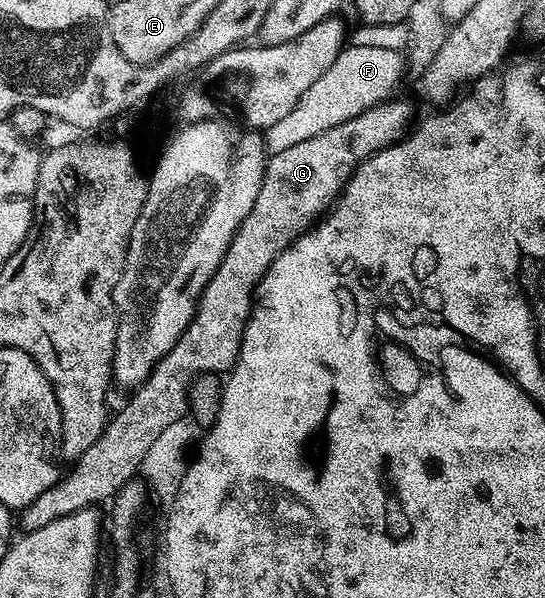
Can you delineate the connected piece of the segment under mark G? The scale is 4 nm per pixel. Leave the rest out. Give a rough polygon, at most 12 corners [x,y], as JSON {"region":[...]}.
{"region":[[376,103],[271,156],[190,325],[24,531],[107,504],[231,371],[268,266],[409,130]]}

